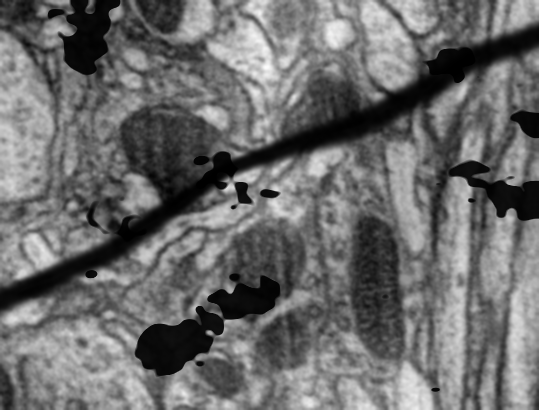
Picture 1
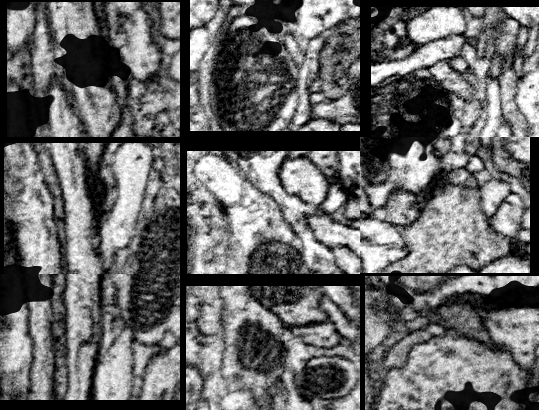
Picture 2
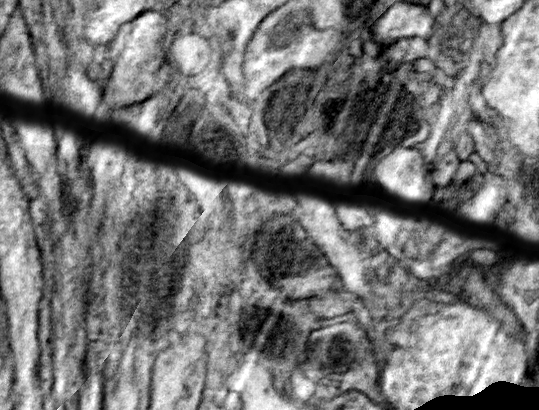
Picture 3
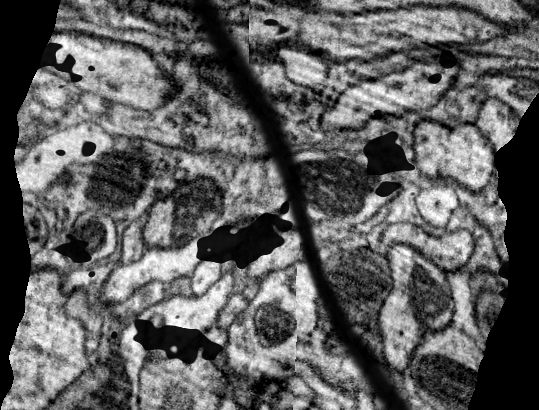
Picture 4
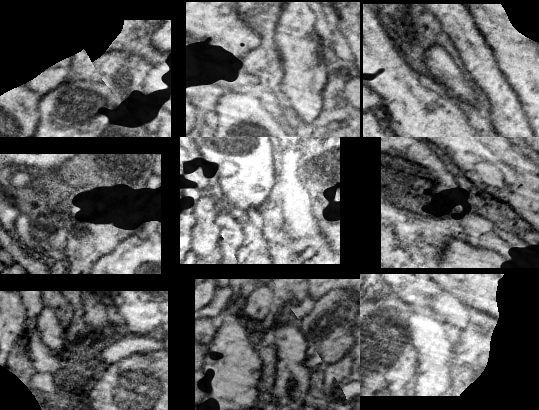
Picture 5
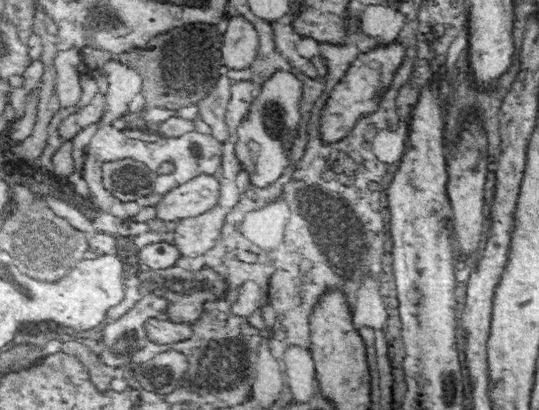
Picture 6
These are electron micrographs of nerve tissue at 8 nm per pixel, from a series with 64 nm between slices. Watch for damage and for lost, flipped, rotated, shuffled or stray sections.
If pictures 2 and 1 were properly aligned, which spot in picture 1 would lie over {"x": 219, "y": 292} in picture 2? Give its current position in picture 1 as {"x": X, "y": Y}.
{"x": 318, "y": 287}

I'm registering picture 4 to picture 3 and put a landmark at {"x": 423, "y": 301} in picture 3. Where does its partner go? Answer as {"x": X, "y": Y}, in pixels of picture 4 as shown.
{"x": 106, "y": 325}

